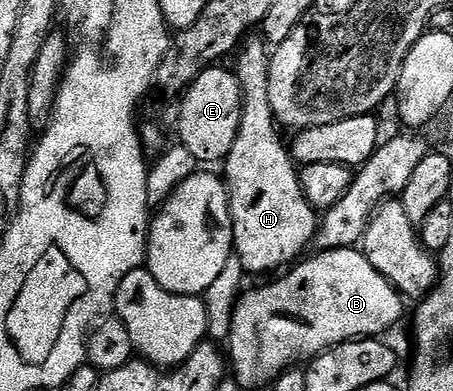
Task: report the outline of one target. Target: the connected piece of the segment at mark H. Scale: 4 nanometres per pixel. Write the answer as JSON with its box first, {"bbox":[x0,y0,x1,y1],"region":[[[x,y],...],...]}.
{"bbox":[225,40,320,274],"region":[[[251,40],[242,42],[237,53],[239,62],[233,65],[233,72],[243,88],[243,115],[233,151],[229,151],[225,162],[225,184],[235,236],[233,253],[241,259],[248,274],[271,273],[282,265],[298,262],[308,252],[307,244],[314,242],[320,222],[299,181],[300,170],[295,158],[288,146],[279,142],[281,129],[269,103],[271,58],[268,46],[262,40]]]}

